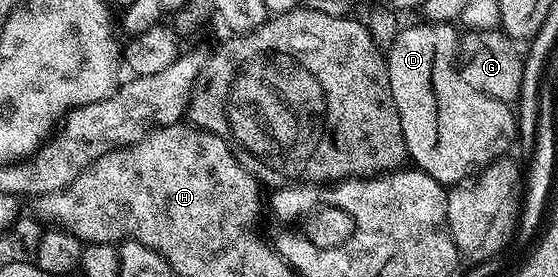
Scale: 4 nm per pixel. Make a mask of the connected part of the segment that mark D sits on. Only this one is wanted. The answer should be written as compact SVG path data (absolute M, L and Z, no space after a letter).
M423 22L424 24L412 24L401 27L398 38L394 40L394 46L386 50L386 63L388 65L388 77L390 78L390 90L394 98L394 106L398 110L398 118L402 122L402 134L404 141L408 147L408 156L413 160L415 167L419 171L430 174L430 178L434 178L440 184L445 186L455 186L461 182L467 181L469 178L475 177L484 171L489 164L493 164L495 160L507 157L508 152L513 150L517 143L517 113L513 111L507 104L503 104L500 100L490 98L486 94L482 94L478 90L474 90L474 86L470 86L470 82L464 80L464 73L458 67L458 57L460 54L461 33L456 33L451 23L437 24L435 22Z

